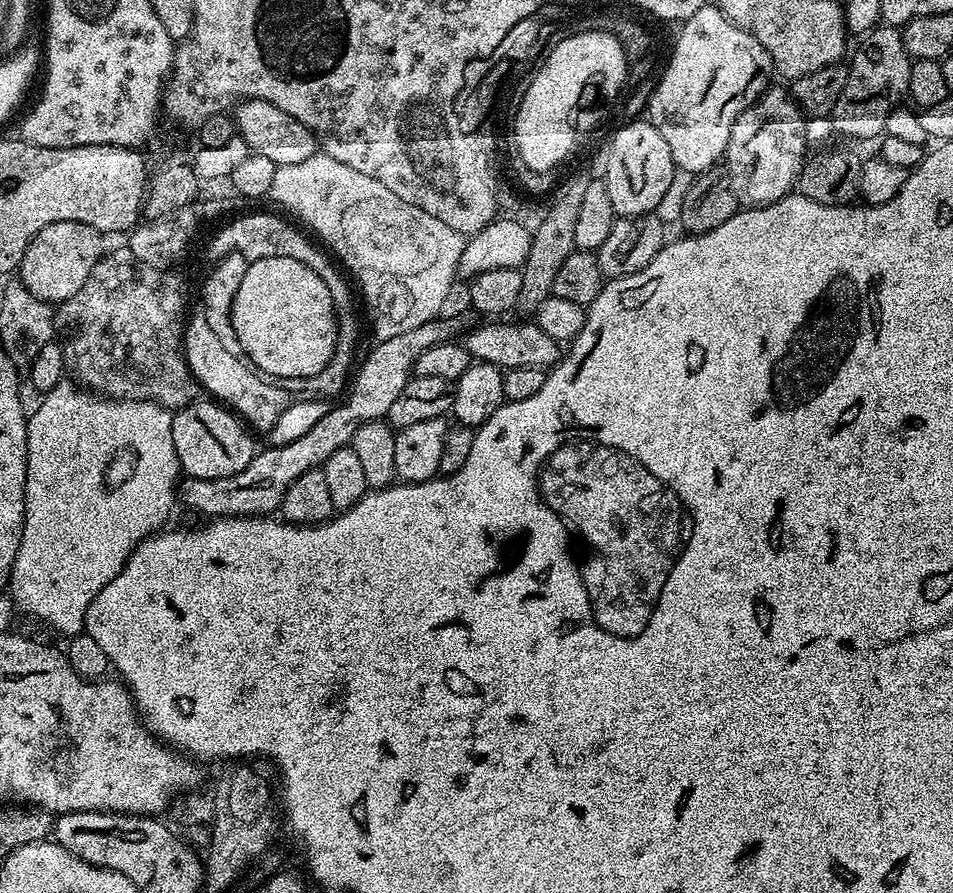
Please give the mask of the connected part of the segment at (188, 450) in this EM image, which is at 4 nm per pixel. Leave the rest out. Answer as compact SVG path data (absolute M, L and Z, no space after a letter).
M197 398L183 408L175 409L172 417L174 450L180 460L181 469L189 477L213 480L242 471L254 455L252 440L247 431L249 429L227 407L208 398Z

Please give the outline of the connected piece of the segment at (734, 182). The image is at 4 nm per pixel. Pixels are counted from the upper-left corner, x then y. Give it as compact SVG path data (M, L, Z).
M756 128L750 142L744 140L742 144L728 144L722 160L725 165L728 163L728 185L734 190L740 206L777 204L793 191L800 174L800 165L784 152L784 148L780 148L780 144L776 144L776 136L772 136L772 132L764 132L764 128Z

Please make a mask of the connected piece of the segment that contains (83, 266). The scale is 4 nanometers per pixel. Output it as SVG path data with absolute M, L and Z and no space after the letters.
M73 220L54 222L38 230L36 236L33 236L24 247L24 253L18 262L19 283L39 300L49 302L68 300L74 294L78 294L78 290L82 290L82 282L90 278L90 270L94 270L94 266L100 260L102 255L100 240L101 233L95 228Z

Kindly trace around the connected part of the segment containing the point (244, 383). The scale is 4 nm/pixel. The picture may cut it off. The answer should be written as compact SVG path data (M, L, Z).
M196 314L189 324L187 321L183 325L182 351L195 383L203 391L205 388L209 392L205 392L209 397L215 398L221 405L231 409L237 417L247 421L253 429L272 428L287 414L288 407L294 400L293 393L282 390L279 383L253 370L240 356L230 354L230 350L226 350L226 346L218 342L217 335L214 334L214 330L210 330L210 325L202 314Z

